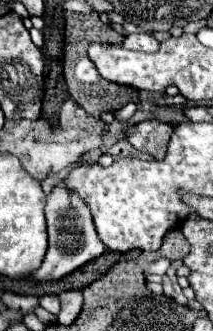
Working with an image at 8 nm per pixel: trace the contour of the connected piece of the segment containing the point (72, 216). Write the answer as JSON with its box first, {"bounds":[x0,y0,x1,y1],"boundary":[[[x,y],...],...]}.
{"bounds":[33,179,105,283],"boundary":[[[59,179],[53,185],[51,193],[47,195],[45,219],[47,219],[47,233],[49,233],[49,249],[47,249],[47,255],[45,255],[41,267],[33,273],[35,281],[41,281],[41,283],[59,281],[59,279],[71,275],[73,271],[77,271],[79,267],[83,267],[85,263],[93,261],[95,257],[99,257],[105,251],[105,247],[95,231],[91,209],[85,205],[85,201],[81,199],[79,193],[65,187],[63,179]]]}

